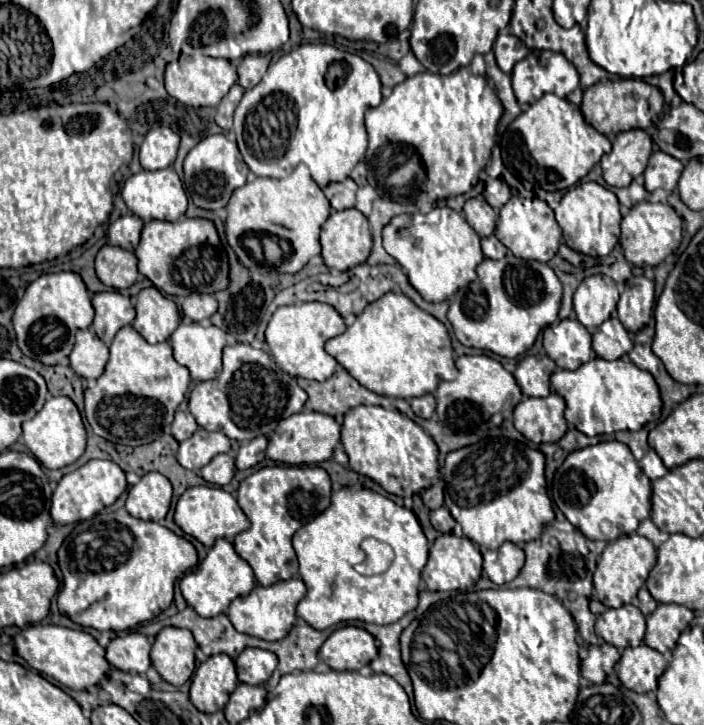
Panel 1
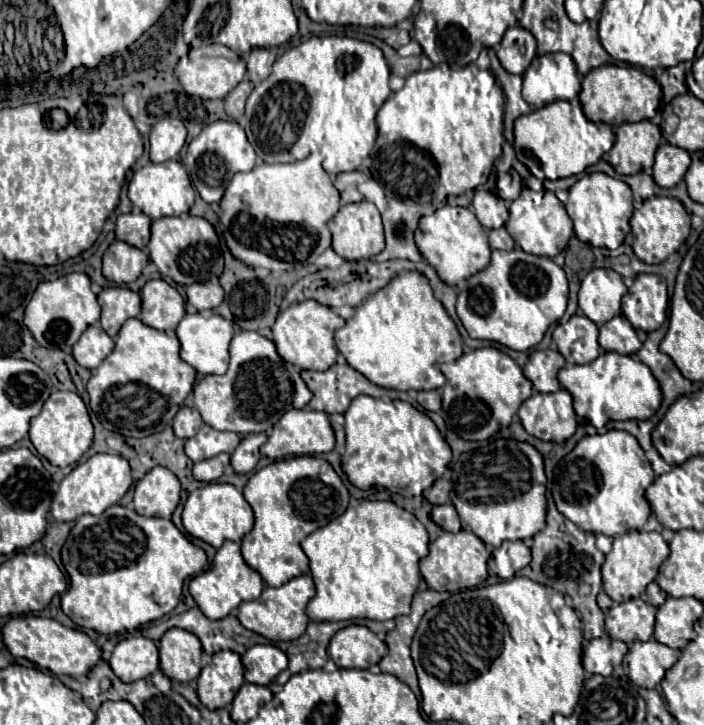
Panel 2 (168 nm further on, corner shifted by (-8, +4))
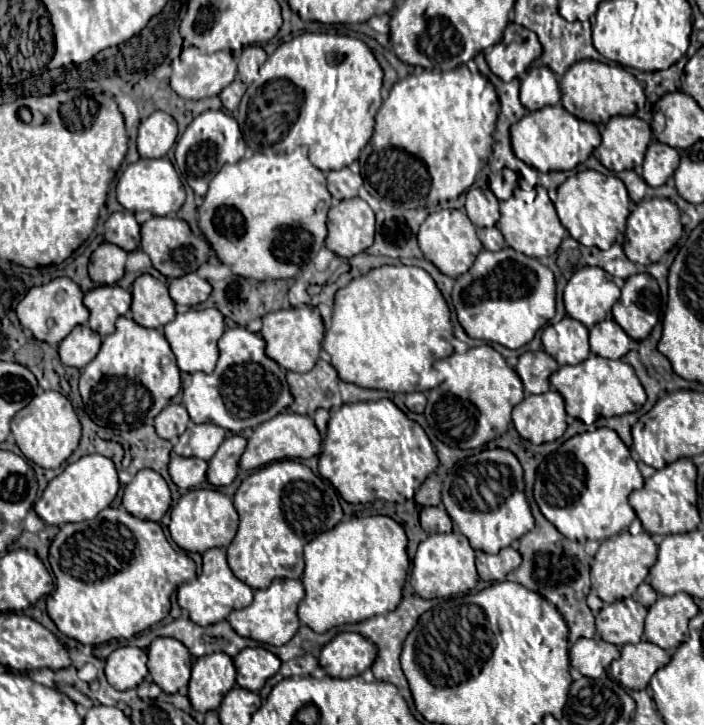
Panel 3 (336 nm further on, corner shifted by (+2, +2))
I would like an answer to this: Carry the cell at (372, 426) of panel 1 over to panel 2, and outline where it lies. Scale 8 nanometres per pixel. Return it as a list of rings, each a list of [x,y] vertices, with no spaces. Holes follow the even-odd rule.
[[[357,396],[345,412],[345,434],[347,450],[343,454],[341,464],[349,480],[363,490],[367,490],[369,486],[385,486],[387,490],[399,492],[401,496],[417,496],[425,488],[431,488],[431,484],[443,476],[451,460],[451,448],[433,424],[433,420],[423,412],[415,410],[409,402],[401,400],[383,402],[371,396]]]

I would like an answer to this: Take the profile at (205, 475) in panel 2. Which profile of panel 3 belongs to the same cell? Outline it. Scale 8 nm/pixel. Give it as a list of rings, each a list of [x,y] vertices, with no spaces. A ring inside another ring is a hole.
[[[171,456],[169,462],[169,476],[171,480],[187,490],[193,486],[199,486],[201,482],[205,482],[205,474],[207,474],[207,462],[201,458],[181,458],[181,456]]]

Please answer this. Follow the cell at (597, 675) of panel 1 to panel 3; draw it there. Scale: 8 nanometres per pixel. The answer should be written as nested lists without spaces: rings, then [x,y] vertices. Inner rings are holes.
[[[579,638],[569,650],[571,666],[587,678],[599,678],[605,672],[605,648],[607,646],[599,640]]]

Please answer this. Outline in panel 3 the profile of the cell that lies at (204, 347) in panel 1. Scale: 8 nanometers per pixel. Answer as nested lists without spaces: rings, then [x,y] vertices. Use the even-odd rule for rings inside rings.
[[[205,308],[205,310],[187,310],[183,314],[177,314],[175,320],[171,320],[165,326],[165,338],[171,344],[171,350],[177,358],[177,366],[181,372],[213,372],[213,366],[219,358],[217,340],[221,338],[225,330],[225,318],[217,308]]]

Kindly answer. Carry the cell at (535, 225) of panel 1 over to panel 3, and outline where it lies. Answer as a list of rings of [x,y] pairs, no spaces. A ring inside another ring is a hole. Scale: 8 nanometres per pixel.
[[[541,186],[531,190],[517,188],[509,200],[501,202],[501,218],[497,222],[497,228],[501,230],[501,234],[505,236],[505,242],[513,250],[533,258],[545,258],[555,254],[562,240],[567,236],[567,231],[557,218],[555,206],[547,196],[547,190]]]

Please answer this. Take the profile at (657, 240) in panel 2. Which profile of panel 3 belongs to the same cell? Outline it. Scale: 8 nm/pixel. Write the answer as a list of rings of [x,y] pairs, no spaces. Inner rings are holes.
[[[649,198],[639,202],[637,208],[631,212],[627,220],[623,248],[631,262],[653,264],[653,262],[659,262],[659,258],[677,244],[677,240],[681,238],[681,232],[683,232],[683,224],[681,224],[679,208],[667,198]]]

